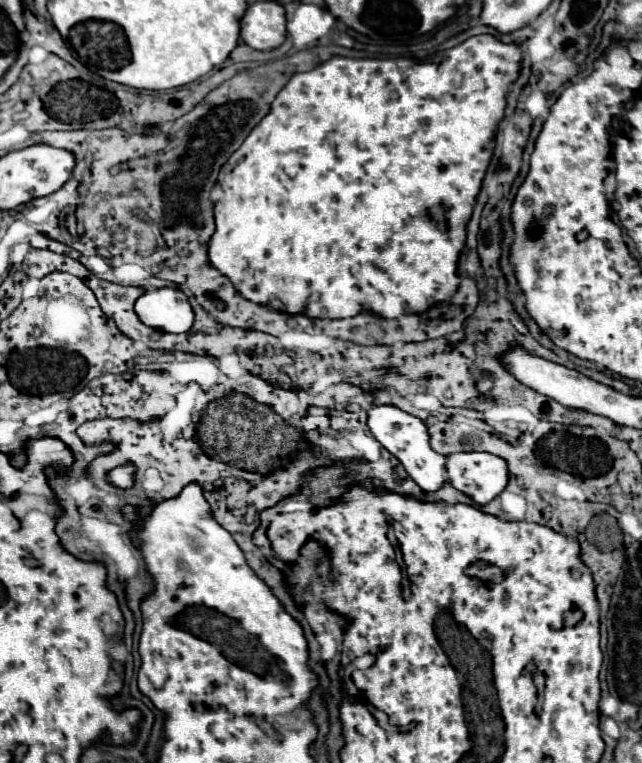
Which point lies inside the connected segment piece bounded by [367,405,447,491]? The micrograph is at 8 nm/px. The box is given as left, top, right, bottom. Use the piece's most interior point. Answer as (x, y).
(405, 436)

